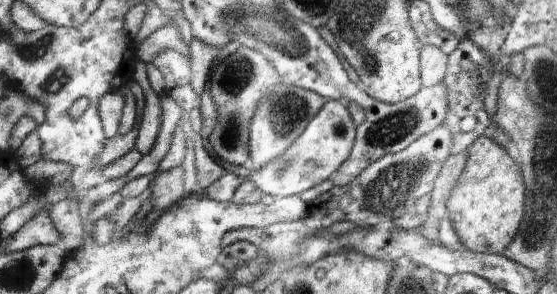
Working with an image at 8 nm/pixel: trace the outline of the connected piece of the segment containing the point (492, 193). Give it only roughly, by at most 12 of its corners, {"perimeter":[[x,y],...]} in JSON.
{"perimeter":[[485,135],[445,215],[465,249],[501,255],[525,214],[524,176]]}

